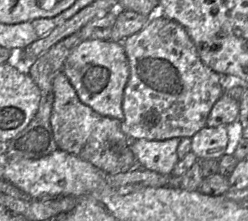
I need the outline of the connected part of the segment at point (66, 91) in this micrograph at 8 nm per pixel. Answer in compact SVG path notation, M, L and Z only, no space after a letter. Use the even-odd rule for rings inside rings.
M63 72L53 79L53 92L50 123L58 149L91 163L106 174L118 174L137 168L137 158L130 149L131 140L122 130L122 121L102 116L82 103Z

